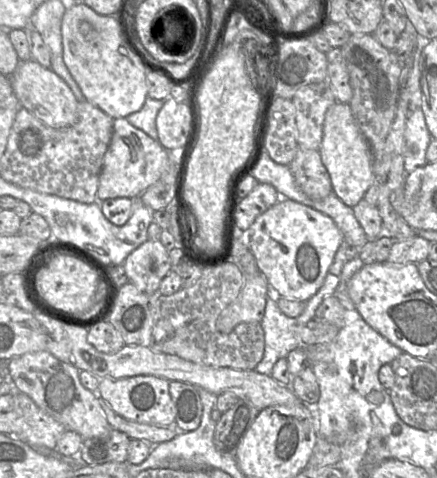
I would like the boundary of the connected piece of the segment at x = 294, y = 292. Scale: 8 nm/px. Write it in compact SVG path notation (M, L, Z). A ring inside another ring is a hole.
M281 197L273 206L260 214L248 230L242 232L247 233L248 248L270 289L277 293L278 297L301 302L307 302L322 286L342 241L340 230L329 216L312 207Z

